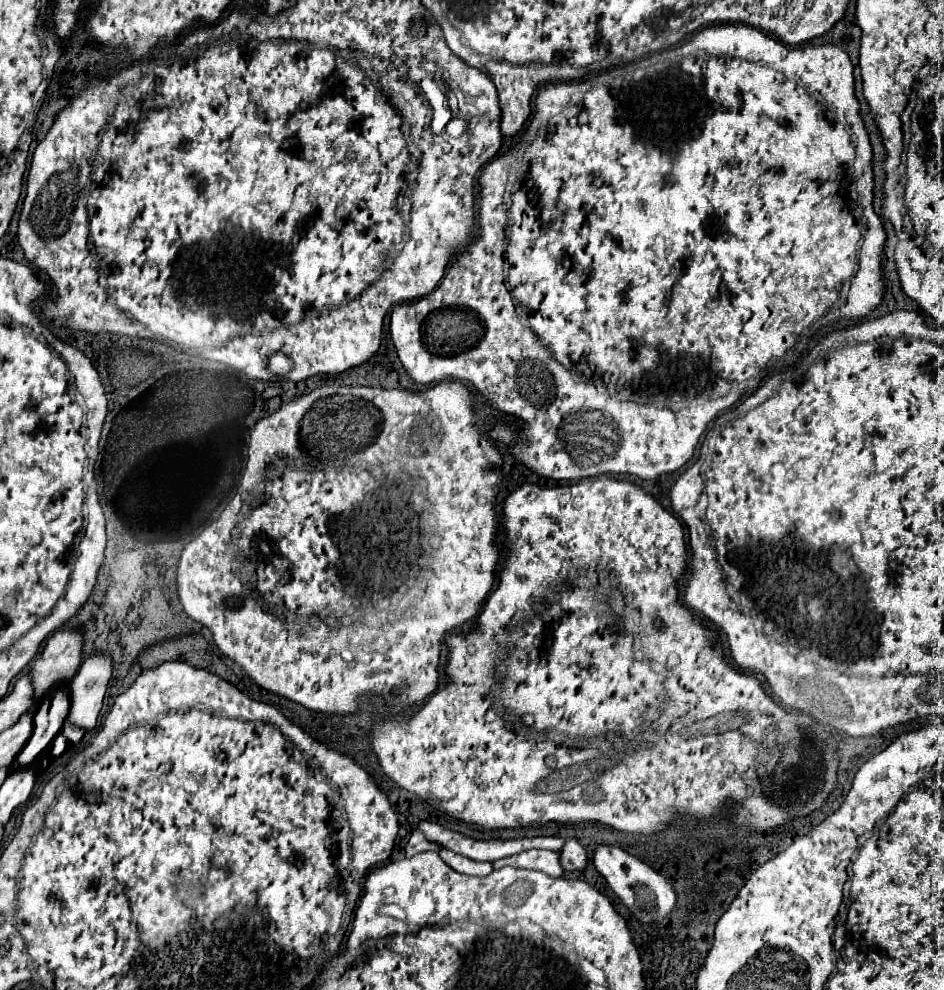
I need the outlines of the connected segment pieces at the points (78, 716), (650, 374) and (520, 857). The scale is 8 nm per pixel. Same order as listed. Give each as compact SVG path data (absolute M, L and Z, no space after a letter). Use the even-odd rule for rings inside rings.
M88 657L76 677L70 681L70 713L68 723L80 725L84 731L92 731L98 723L106 685L112 675L112 663L108 657Z
M712 25L712 27L706 27L706 29L702 29L702 31L700 31L700 33L696 33L696 35L694 35L694 37L690 37L690 39L688 39L688 40L686 40L686 41L684 41L684 42L683 42L683 43L681 43L681 44L680 44L680 45L679 45L679 46L676 46L676 47L674 47L674 49L664 49L664 51L658 51L658 53L652 53L652 55L646 55L646 57L642 57L642 59L636 59L636 61L632 61L632 63L626 63L626 65L622 65L622 67L618 67L618 69L610 69L610 71L602 71L602 73L598 73L598 75L592 75L592 77L588 77L588 79L584 79L584 81L572 81L572 83L550 83L550 85L544 85L544 87L540 87L540 91L538 91L538 97L536 97L536 113L534 113L534 119L532 119L532 121L530 121L530 124L529 124L529 125L528 125L528 126L527 126L527 127L526 127L526 130L524 130L524 132L523 132L523 134L522 134L522 135L521 135L521 138L520 138L520 140L519 140L519 141L518 141L518 142L517 142L517 143L515 143L515 145L514 145L514 146L513 146L513 147L512 147L512 148L511 148L511 149L510 149L510 150L509 150L509 151L508 151L508 152L507 152L507 153L505 153L505 154L506 154L506 155L505 155L505 154L503 154L503 155L499 155L499 156L496 156L496 157L495 157L495 158L497 158L497 157L498 157L498 159L495 159L495 158L493 158L493 159L492 159L492 160L491 160L491 161L490 161L490 162L489 162L489 163L488 163L488 165L486 165L486 167L484 167L484 171L482 171L482 175L480 175L480 179L478 179L478 223L476 223L476 237L474 237L474 241L472 241L472 243L470 243L470 245L468 245L468 247L466 247L466 249L464 249L464 251L462 251L462 253L458 253L458 255L456 255L456 257L454 257L454 259L452 259L452 261L450 261L450 265L448 265L448 269L446 269L446 273L444 273L444 277L442 277L442 281L440 281L440 283L438 283L438 287L436 287L436 289L434 289L434 291L432 291L432 293L430 293L430 295L424 295L424 297L420 297L420 299L416 299L416 301L412 301L412 303L400 303L400 305L396 305L396 307L394 307L394 309L392 309L392 323L390 323L390 333L392 333L392 341L394 341L394 347L396 347L396 353L398 353L398 357L400 357L400 361L402 361L402 365L404 365L404 369L406 369L406 373L408 373L408 375L410 375L410 377L412 377L412 379L414 379L414 381L416 381L416 383L420 383L420 385L432 385L432 383L434 383L434 381L442 381L442 379L454 379L454 381L464 381L464 383L466 383L466 385L472 385L472 389L474 389L474 391L476 391L476 393L478 393L478 395L482 395L482 397L484 397L484 399L486 399L486 403L488 403L488 405L490 405L490 407L492 407L492 409L494 409L494 411L496 411L496 415L494 415L494 417L496 417L496 421L494 421L494 423L492 423L492 425L490 425L490 437L492 437L492 439L496 439L496 441L500 441L500 443L504 443L504 445L506 445L506 447L508 447L508 449L510 449L510 453L512 453L512 455L514 455L514 457L516 457L516 459L518 459L518 461L520 461L520 463L522 463L522 465L526 465L526 467L528 467L528 469L532 469L532 471L534 471L534 473L538 473L538 475L542 475L542 477L548 477L548 479L556 479L556 481L576 481L576 479L584 479L584 477L596 477L596 475L604 475L604 473L612 473L612 475L616 475L616 473L630 473L630 475L636 475L636 477L640 477L640 479L656 479L656 477L660 477L660 475L666 475L666 473L674 473L674 471L678 471L678 469L680 469L680 467L684 467L684 465L686 465L686 463L688 463L688 461L690 461L690 459L692 459L692 455L694 455L694 449L696 449L696 445L698 445L698 441L700 441L700 435L702 435L702 433L704 433L704 429L706 429L706 427L708 427L708 424L709 424L709 423L710 423L710 422L711 422L711 421L713 421L713 420L714 420L714 419L715 419L715 418L716 418L716 417L717 417L717 416L718 416L718 415L719 415L719 414L721 414L721 413L723 413L723 412L724 412L724 411L726 411L726 410L727 410L727 409L730 409L730 408L731 408L731 407L733 407L733 406L734 406L734 405L735 405L735 404L736 404L736 403L737 403L737 402L738 402L738 401L739 401L739 399L740 399L740 398L741 398L741 397L742 397L742 396L743 396L743 395L746 395L746 394L747 394L747 393L748 393L748 392L749 392L749 391L755 391L755 390L757 390L757 388L758 388L758 387L759 387L759 386L760 386L760 385L761 385L761 384L762 384L762 382L763 382L763 380L764 380L764 377L765 377L765 376L766 376L766 373L767 373L767 376L769 376L769 375L771 375L771 374L772 374L772 373L773 373L773 371L774 371L774 373L776 373L776 372L779 372L779 371L782 371L782 369L783 369L783 370L784 370L784 369L785 369L785 367L784 367L784 364L787 364L787 358L788 358L788 357L787 357L787 353L788 353L788 352L789 352L789 351L790 351L790 350L792 350L792 349L793 349L793 347L794 347L794 341L796 341L796 339L798 339L798 335L800 335L800 333L802 333L802 331L804 331L804 329L806 329L806 327L808 327L808 325L810 325L810 323L814 323L814 321L816 321L816 319L820 319L820 317L822 317L822 315L824 315L824 313L828 313L828 311L830 311L830 309L832 309L832 307L836 307L836 305L842 305L842 303L844 303L844 297L846 297L846 293L842 293L842 291L844 291L844 285L846 285L846 283L848 283L848 279L850 279L850 277L852 277L852 275L854 275L854 267L856 267L856 261L858 261L858 259L857 259L857 257L858 257L858 252L859 252L859 249L860 249L860 261L858 261L858 271L856 271L856 277L854 277L854 281L852 281L852 287L850 287L850 295L848 295L848 301L846 301L846 305L842 305L842 307L840 307L840 313L838 313L838 317L840 317L840 320L839 320L839 321L838 321L838 325L840 325L840 326L846 326L846 325L852 325L852 324L854 324L854 323L856 323L856 321L860 321L860 319L864 319L864 317L868 317L868 315L870 315L870 313L872 313L872 311L874 311L874 309L876 309L876 307L878 307L878 305L880 305L880 303L882 303L882 297L884 297L884 281L882 281L882 251L884 251L884 241L886 241L886 235L884 235L884 227L882 227L882 221L880 221L880 217L878 217L878 215L876 215L876 213L874 213L874 209L872 209L872 189L874 189L874 173L872 173L872 147L870 147L870 139L868 139L868 133L866 133L866 129L864 129L864 121L862 121L862 117L860 117L860 103L858 103L858 99L856 99L856 95L854 95L854 75L852 75L852 71L854 71L854 67L852 67L852 63L850 63L850 57L848 57L848 53L846 53L846 51L844 51L844 49L842 49L842 47L840 47L840 45L832 45L832 43L826 43L826 45L822 45L822 47L814 47L814 45L806 45L806 47L788 47L788 45L784 45L784 43L780 43L780 41L778 41L778 39L774 39L774 37L770 37L770 35L766 35L766 33L764 33L764 31L758 31L758 29L754 29L754 27L746 27L746 25ZM832 111L834 111L834 113L836 113L836 117L838 117L838 121L832 121ZM760 117L780 117L780 121L760 121ZM528 137L530 137L530 140L529 140L529 141L528 141L528 143L526 143L526 145L525 145L525 146L524 146L524 147L522 147L522 149L521 149L521 150L520 150L520 152L521 152L521 153L520 153L520 154L519 154L519 156L518 156L518 151L516 151L516 150L518 150L518 149L519 149L519 145L520 145L520 144L521 144L521 143L522 143L522 142L523 142L523 141L525 141L525 140L526 140L526 139L527 139L527 138L528 138ZM506 179L508 179L508 187L506 187L506 207L508 207L508 219L512 219L512 221L510 221L510 237L508 237L508 249L506 249L506 263L508 263L508 265L506 265L506 267L508 267L508 289L510 289L510 293L512 293L512 297L510 297L510 293L508 293L508 289L506 289L506 285L504 285L504 257L502 257L502 255L504 255L504 229L506 229L506 209L504 209L504 201L502 201L502 195L504 195L504 185L506 185ZM522 310L526 310L526 311L528 311L528 319L530 319L530 327L532 327L532 329L530 329L530 327L528 327L528 325L525 325L525 322L526 322L526 316L525 316L525 318L524 318L524 320L523 320L523 319L522 319L522 318L521 318L521 317L520 317L520 312L522 312Z
M530 849L530 851L518 853L518 855L512 855L512 857L498 859L494 863L494 869L502 869L506 865L520 867L520 869L538 869L538 871L548 873L550 877L562 877L564 875L564 869L560 865L560 853L546 851L546 849Z

